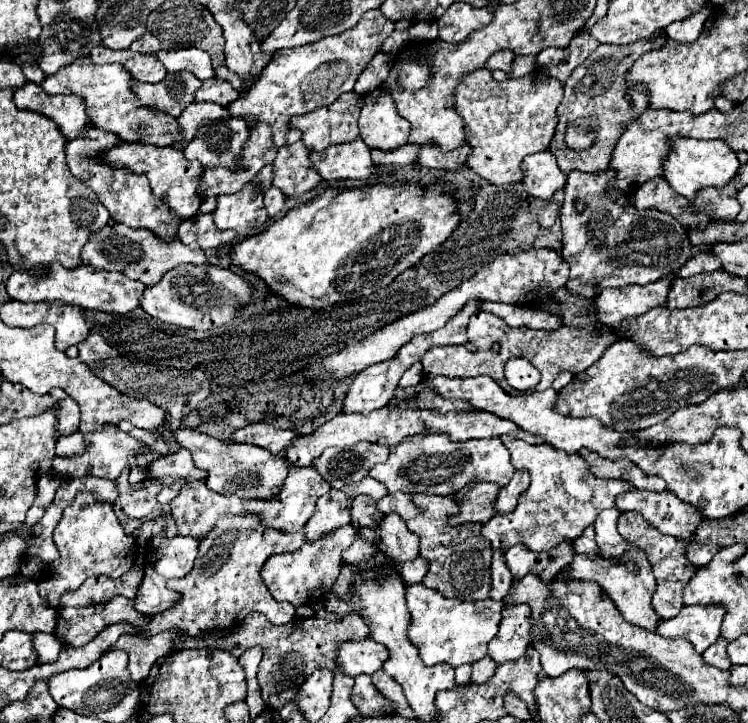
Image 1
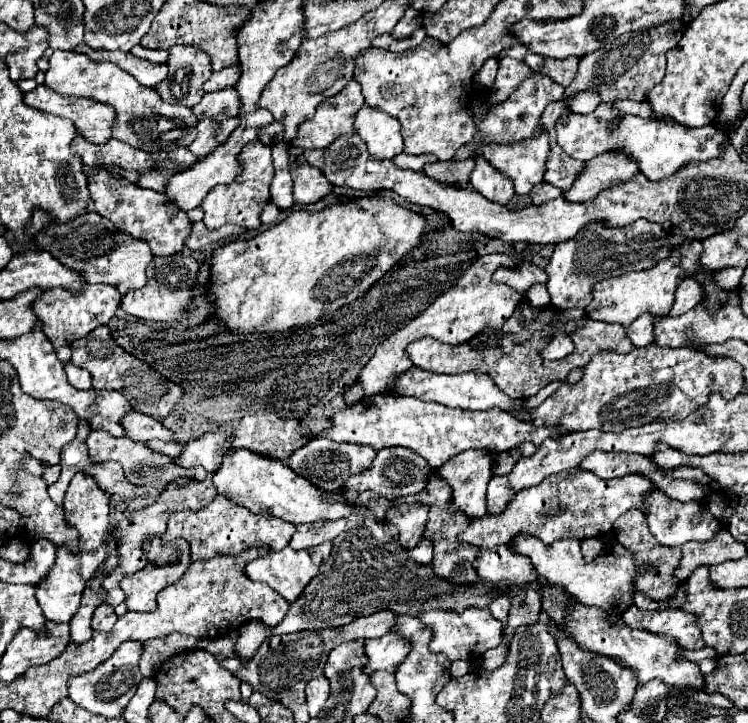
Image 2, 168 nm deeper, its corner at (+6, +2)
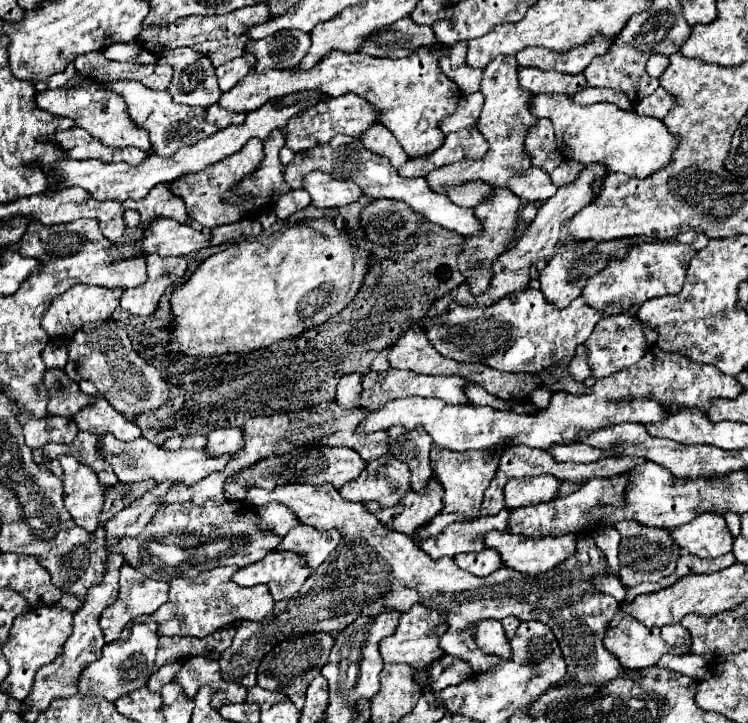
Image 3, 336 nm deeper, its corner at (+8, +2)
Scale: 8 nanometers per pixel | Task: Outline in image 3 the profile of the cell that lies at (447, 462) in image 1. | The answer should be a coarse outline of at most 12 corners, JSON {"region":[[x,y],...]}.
{"region":[[392,452],[340,488],[344,500],[382,506],[410,492],[410,468]]}

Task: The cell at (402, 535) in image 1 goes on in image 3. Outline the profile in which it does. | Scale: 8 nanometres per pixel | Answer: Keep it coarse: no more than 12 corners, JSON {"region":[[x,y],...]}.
{"region":[[432,480],[408,492],[390,526],[412,536],[440,512],[444,490]]}

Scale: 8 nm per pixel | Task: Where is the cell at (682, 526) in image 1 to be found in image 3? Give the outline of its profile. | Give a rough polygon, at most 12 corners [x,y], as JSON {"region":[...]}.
{"region":[[698,514],[670,528],[674,542],[700,558],[732,550],[720,514]]}

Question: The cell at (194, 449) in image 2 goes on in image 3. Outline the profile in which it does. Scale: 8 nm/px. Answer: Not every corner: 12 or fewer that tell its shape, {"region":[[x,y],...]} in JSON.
{"region":[[216,428],[208,434],[208,456],[238,452],[240,428]]}

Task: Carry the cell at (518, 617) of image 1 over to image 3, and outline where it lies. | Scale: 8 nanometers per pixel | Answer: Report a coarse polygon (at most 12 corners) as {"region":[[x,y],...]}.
{"region":[[494,548],[458,554],[462,570],[488,576],[504,566]]}

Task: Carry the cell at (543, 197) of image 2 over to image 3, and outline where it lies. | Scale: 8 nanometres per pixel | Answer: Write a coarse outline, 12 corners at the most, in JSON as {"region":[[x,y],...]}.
{"region":[[530,168],[508,188],[522,200],[544,202],[558,186],[540,168]]}

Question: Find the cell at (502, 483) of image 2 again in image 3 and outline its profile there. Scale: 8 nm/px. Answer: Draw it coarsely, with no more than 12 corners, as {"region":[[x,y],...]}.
{"region":[[554,476],[512,478],[504,486],[508,508],[550,502]]}

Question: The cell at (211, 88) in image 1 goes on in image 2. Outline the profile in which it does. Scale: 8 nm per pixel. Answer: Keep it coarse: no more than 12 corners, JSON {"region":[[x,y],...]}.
{"region":[[240,64],[212,72],[204,84],[206,92],[234,86],[240,78]]}

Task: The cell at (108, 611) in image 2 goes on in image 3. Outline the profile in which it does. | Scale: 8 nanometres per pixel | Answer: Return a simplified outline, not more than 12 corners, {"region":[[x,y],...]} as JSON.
{"region":[[120,568],[116,604],[100,614],[106,642],[168,600],[168,582]]}

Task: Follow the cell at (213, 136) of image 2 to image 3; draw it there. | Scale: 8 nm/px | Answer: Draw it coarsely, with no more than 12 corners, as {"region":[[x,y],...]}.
{"region":[[218,104],[206,110],[206,122],[220,130],[242,124],[244,114],[228,112]]}

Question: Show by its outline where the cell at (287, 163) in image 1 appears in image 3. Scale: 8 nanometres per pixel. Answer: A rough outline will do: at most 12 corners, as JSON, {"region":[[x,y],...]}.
{"region":[[326,172],[304,176],[316,208],[340,208],[362,192]]}

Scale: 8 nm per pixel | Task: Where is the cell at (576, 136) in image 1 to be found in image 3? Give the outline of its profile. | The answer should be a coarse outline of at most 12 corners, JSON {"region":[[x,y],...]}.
{"region":[[534,96],[564,158],[648,178],[680,144],[616,104]]}

